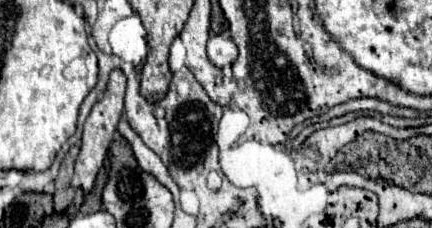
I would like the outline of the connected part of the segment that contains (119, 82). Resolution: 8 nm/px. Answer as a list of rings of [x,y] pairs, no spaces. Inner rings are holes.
[[[112,71],[110,73],[110,81],[108,87],[104,91],[104,97],[92,107],[92,113],[88,115],[86,123],[84,123],[84,133],[82,133],[82,147],[80,147],[80,155],[76,159],[76,167],[74,167],[74,177],[72,177],[72,187],[74,189],[82,189],[84,193],[88,193],[94,187],[96,175],[100,171],[100,167],[104,165],[104,157],[108,153],[108,147],[112,143],[112,137],[116,133],[118,121],[122,117],[122,101],[124,101],[124,91],[126,91],[126,77],[122,71]]]

